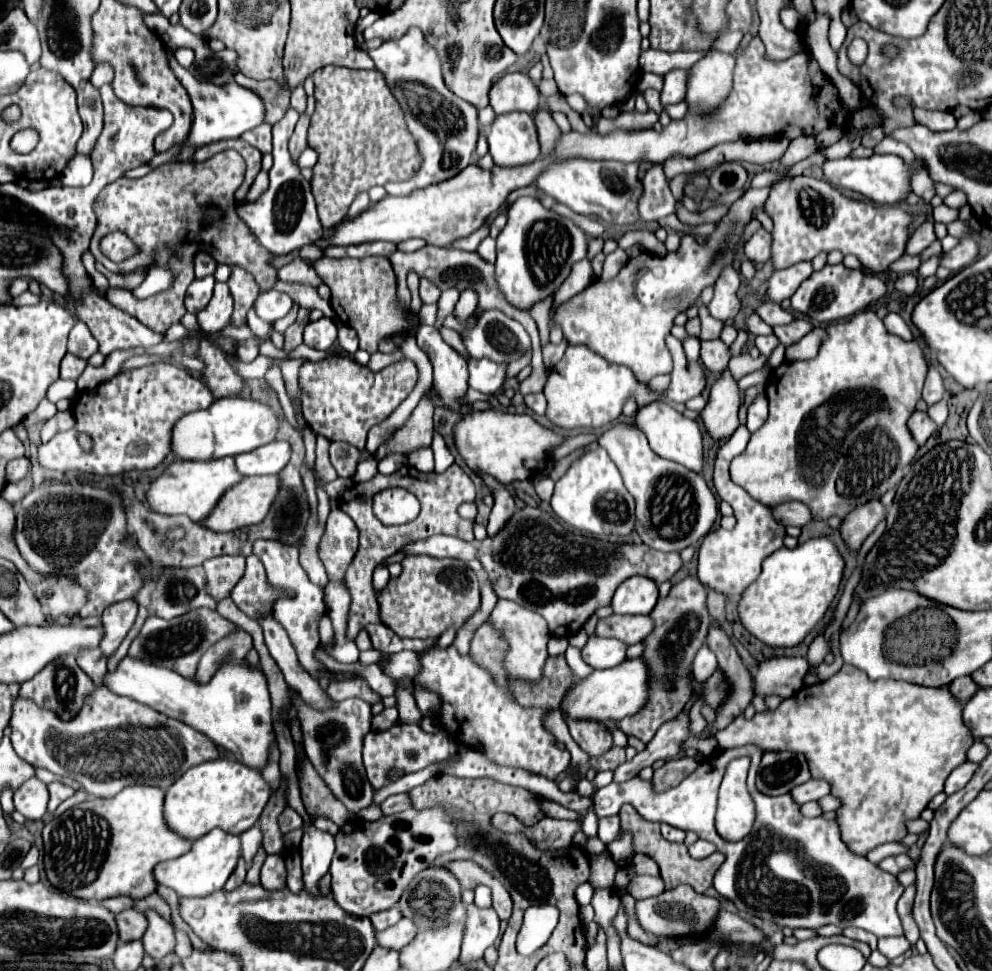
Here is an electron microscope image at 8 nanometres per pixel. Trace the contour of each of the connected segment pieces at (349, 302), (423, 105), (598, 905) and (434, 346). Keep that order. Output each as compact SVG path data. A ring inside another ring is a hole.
M382 256L365 259L329 259L321 257L313 263L313 269L331 289L331 307L337 317L353 327L359 335L359 349L367 353L377 353L377 343L385 337L405 333L413 327L413 319L401 311L396 300L396 276L388 258Z
M411 27L403 37L385 41L377 49L367 49L363 33L357 33L357 47L367 51L375 61L375 67L385 75L393 95L405 111L405 121L413 137L417 139L419 151L423 155L421 171L403 183L389 183L385 189L389 195L411 195L413 191L427 187L431 183L445 181L469 165L469 155L477 145L477 109L457 97L443 81L441 59L437 49L427 41L427 35L419 27Z
M595 887L591 905L595 909L595 921L603 927L603 931L607 933L607 939L617 937L613 935L613 929L611 929L611 921L619 909L619 897L615 895L615 891L611 887Z
M421 325L417 331L417 345L429 355L433 363L433 385L443 399L457 413L469 413L469 407L459 407L457 401L467 391L467 359L449 347L439 331L429 325Z

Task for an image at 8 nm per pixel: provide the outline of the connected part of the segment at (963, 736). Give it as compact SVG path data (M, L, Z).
M843 665L833 677L829 677L827 681L821 681L819 685L813 685L813 687L803 687L801 691L797 691L793 697L785 699L775 711L769 711L769 713L755 713L753 719L745 719L743 715L735 717L725 729L717 731L715 739L719 743L721 749L731 749L731 747L741 747L745 743L757 743L763 751L797 751L797 753L803 753L807 755L807 763L809 763L809 769L811 769L811 775L813 779L825 779L829 783L833 783L833 791L831 795L837 795L843 799L843 807L839 809L839 817L837 817L837 823L841 827L841 839L843 843L857 855L865 855L867 851L871 851L873 847L881 845L881 843L887 843L887 841L901 841L907 833L905 833L905 821L909 819L917 819L921 815L921 811L927 807L927 803L943 791L943 785L945 785L945 779L951 775L953 769L957 769L959 765L965 763L967 759L967 751L969 747L975 743L969 727L963 723L963 701L959 701L955 695L951 695L947 689L929 689L929 687L917 687L913 683L901 683L901 681L871 681L863 671L855 669L855 667L849 667L849 665Z

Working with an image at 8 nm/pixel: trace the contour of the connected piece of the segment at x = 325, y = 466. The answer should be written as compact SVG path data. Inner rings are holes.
M317 437L317 461L315 461L315 467L317 467L317 473L319 473L319 479L321 479L321 485L337 479L337 473L329 461L329 441L325 437Z

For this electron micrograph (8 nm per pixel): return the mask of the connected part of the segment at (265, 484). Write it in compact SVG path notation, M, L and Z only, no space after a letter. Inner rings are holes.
M263 475L263 477L245 477L237 487L229 489L229 495L225 495L225 499L221 499L221 503L217 503L217 511L213 511L213 515L209 515L209 519L205 519L205 527L209 527L211 531L235 531L241 527L249 527L255 523L261 523L267 513L271 511L271 505L275 503L275 497L281 489L281 479L279 475Z

